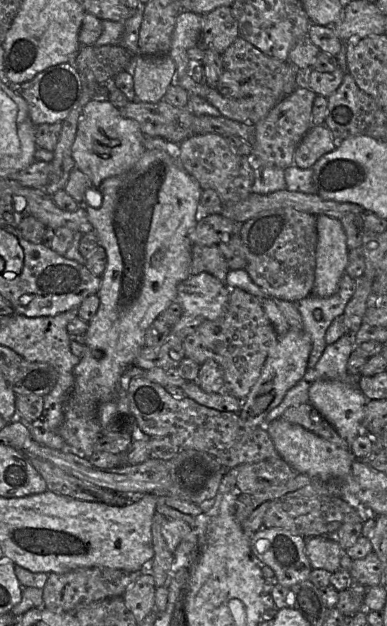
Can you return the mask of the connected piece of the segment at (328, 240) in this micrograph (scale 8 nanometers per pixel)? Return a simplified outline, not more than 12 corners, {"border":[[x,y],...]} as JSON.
{"border":[[316,216],[312,294],[330,297],[346,273],[341,221]]}

